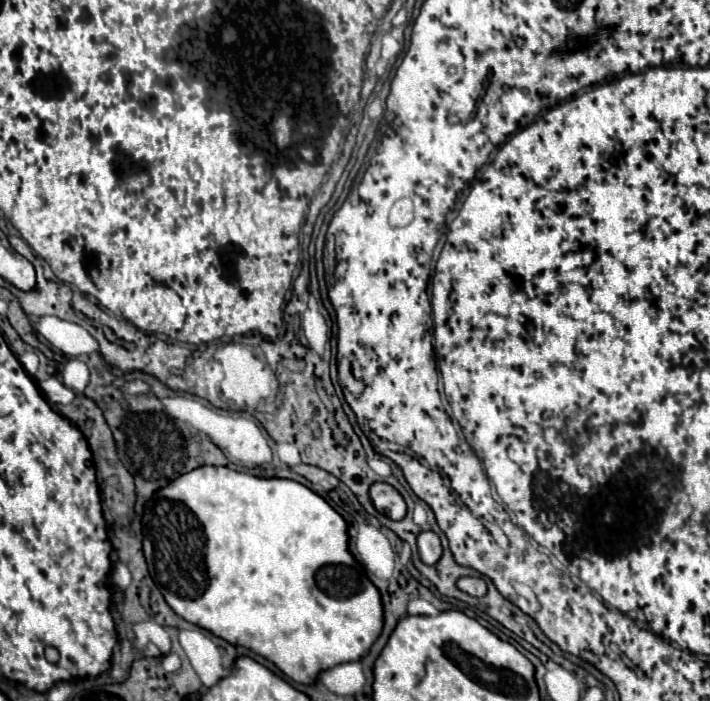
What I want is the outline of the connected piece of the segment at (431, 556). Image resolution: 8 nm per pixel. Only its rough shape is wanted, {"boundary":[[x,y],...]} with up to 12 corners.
{"boundary":[[422,531],[418,551],[422,563],[438,563],[442,557],[438,535]]}

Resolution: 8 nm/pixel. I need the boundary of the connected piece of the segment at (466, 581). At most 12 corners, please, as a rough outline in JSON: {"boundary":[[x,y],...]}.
{"boundary":[[462,577],[458,589],[472,595],[486,595],[486,581],[480,577]]}

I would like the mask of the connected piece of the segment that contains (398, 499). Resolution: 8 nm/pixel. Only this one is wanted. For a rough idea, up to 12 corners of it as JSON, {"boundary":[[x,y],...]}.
{"boundary":[[374,483],[370,497],[374,507],[402,519],[406,503],[388,483]]}

